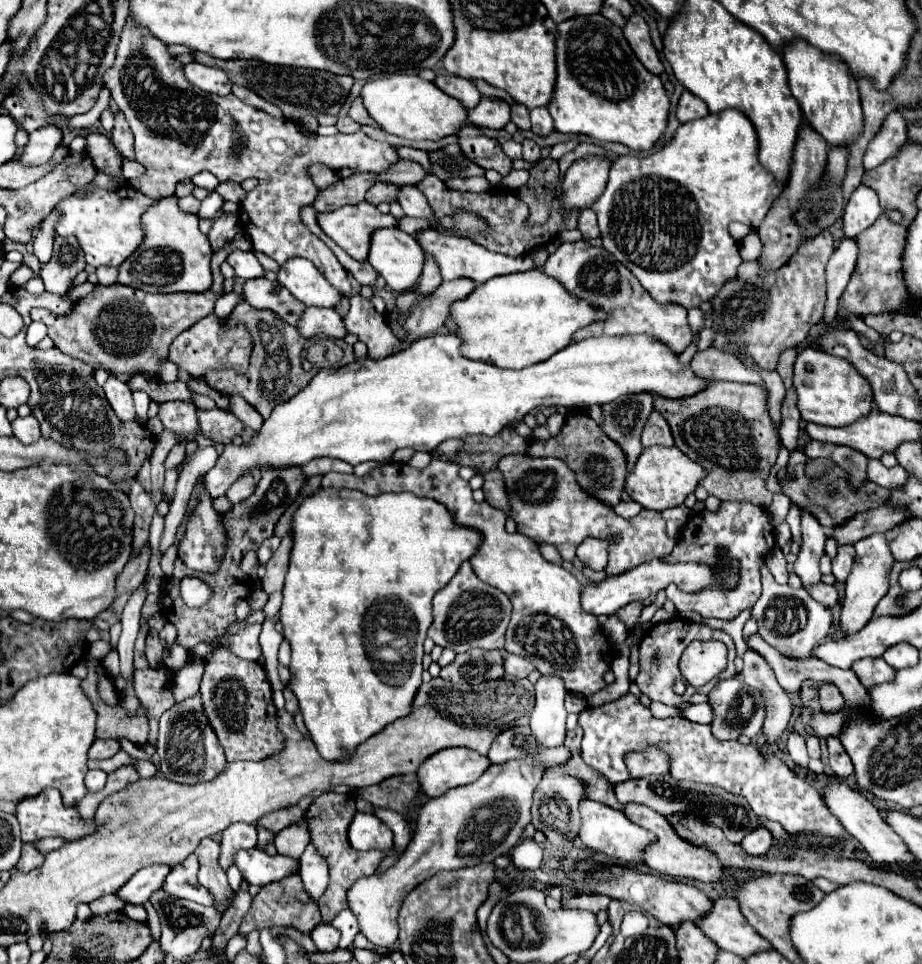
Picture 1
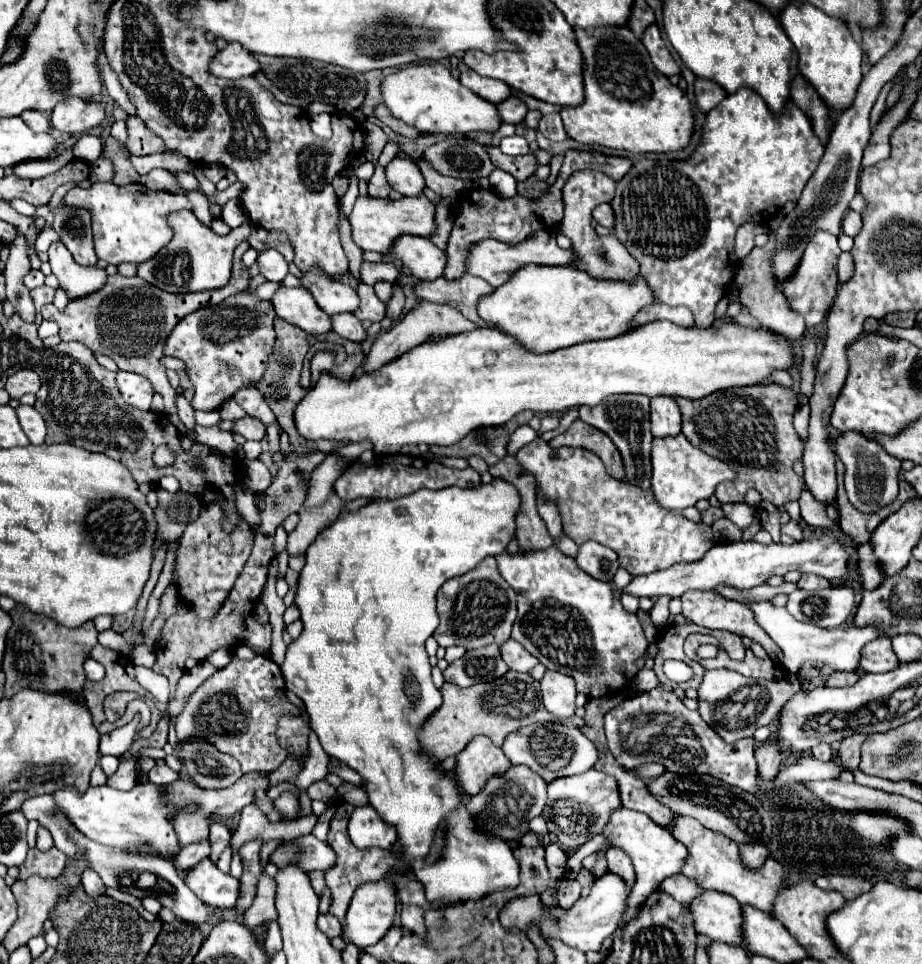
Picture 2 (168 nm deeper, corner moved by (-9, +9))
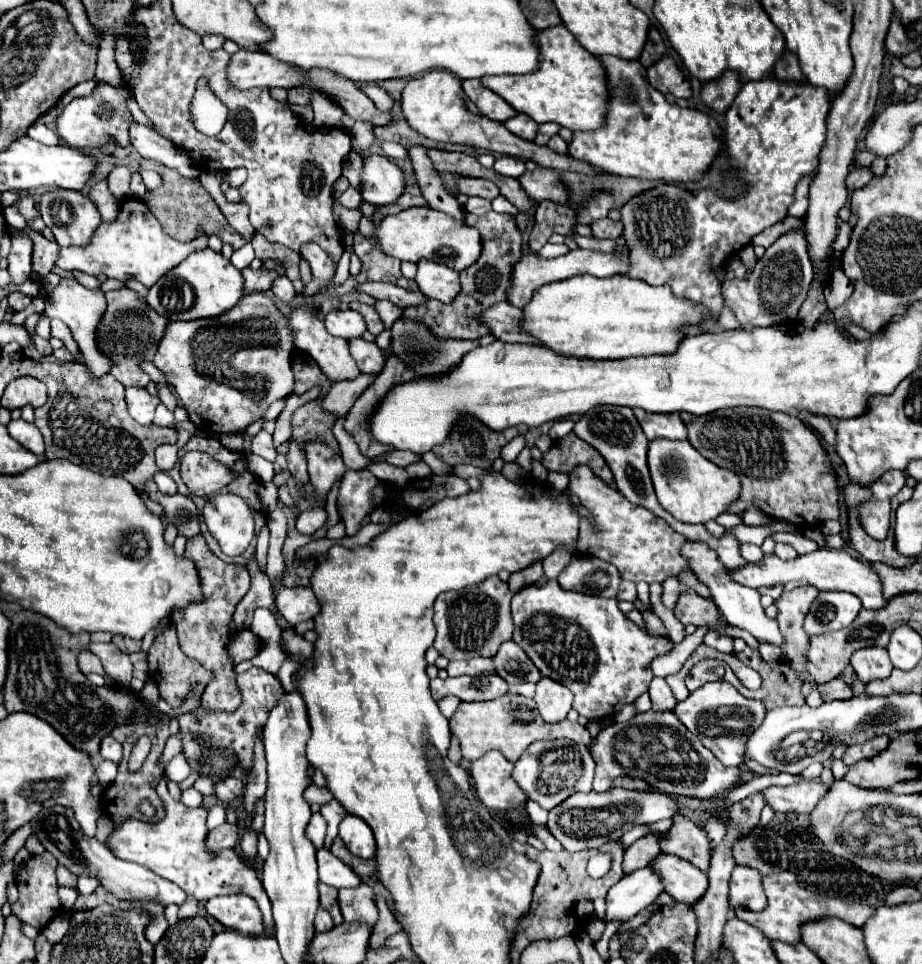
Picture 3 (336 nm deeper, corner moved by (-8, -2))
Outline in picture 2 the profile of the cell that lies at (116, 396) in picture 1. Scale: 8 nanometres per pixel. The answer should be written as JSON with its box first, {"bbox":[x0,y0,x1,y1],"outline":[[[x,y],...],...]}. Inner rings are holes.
{"bbox":[116,370,154,410],"outline":[[[120,370],[116,374],[116,382],[118,382],[118,390],[120,390],[126,404],[140,408],[140,410],[150,410],[154,390],[146,378]]]}

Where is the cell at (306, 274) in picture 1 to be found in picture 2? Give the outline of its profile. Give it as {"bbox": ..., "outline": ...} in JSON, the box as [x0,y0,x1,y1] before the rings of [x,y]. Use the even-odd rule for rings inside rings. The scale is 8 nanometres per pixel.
{"bbox":[300,268,358,314],"outline":[[[310,268],[310,270],[302,272],[300,282],[306,290],[310,290],[314,300],[326,314],[354,312],[354,308],[358,308],[356,290],[352,286],[342,284],[340,280],[328,276],[322,268]]]}

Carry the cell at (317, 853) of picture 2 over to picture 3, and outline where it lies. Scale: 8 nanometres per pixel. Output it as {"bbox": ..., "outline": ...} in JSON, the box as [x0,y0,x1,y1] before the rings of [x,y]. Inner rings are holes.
{"bbox":[317,849,361,887],"outline":[[[329,849],[317,851],[317,863],[319,863],[319,875],[325,885],[331,887],[359,887],[361,877],[355,875],[355,871],[345,865],[341,859],[337,859]]]}

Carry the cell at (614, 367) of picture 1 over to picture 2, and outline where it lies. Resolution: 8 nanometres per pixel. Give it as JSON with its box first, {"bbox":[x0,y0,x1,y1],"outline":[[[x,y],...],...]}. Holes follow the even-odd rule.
{"bbox":[296,322,794,456],"outline":[[[650,322],[636,326],[616,338],[582,342],[562,350],[532,354],[526,352],[512,336],[496,332],[496,328],[476,328],[472,332],[450,334],[428,340],[396,360],[384,364],[378,372],[366,372],[344,380],[324,370],[314,388],[296,404],[296,430],[306,440],[336,442],[372,442],[378,456],[398,454],[406,444],[452,446],[466,434],[484,426],[502,426],[522,410],[532,412],[566,412],[582,404],[600,404],[610,394],[644,394],[644,396],[682,396],[690,400],[704,398],[712,392],[766,382],[774,368],[788,370],[794,352],[788,340],[766,328],[746,328],[740,324],[724,324],[722,328],[682,328],[672,322]]]}

